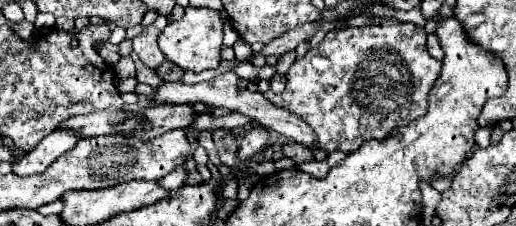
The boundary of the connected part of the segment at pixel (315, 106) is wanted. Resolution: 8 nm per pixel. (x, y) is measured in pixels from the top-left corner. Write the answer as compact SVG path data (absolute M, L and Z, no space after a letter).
M373 16L371 20L373 22L367 26L347 26L327 32L319 46L309 48L309 52L297 58L297 62L289 68L287 88L281 94L271 90L265 92L265 98L275 106L287 108L305 120L319 136L321 148L327 152L355 152L363 142L371 138L383 140L395 128L421 118L429 106L429 90L441 74L441 62L427 52L427 34L423 28L411 22L399 22L395 18Z

